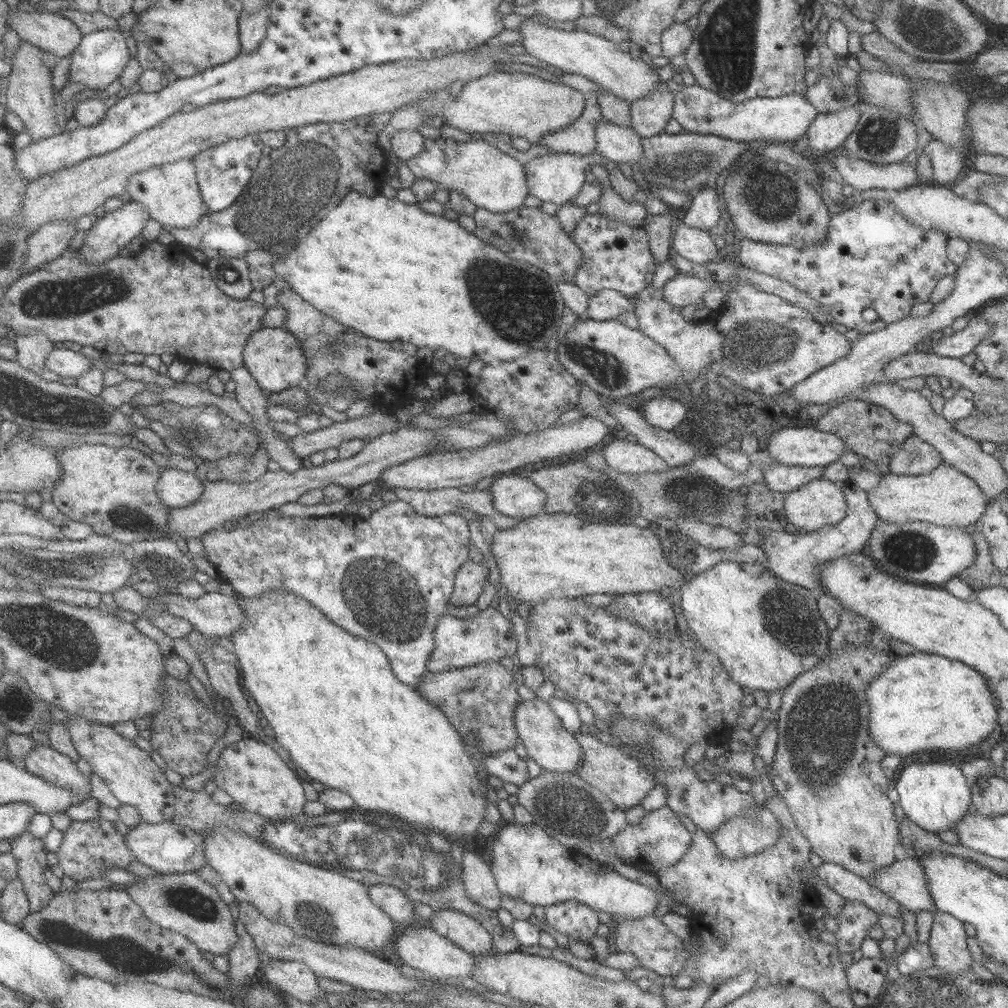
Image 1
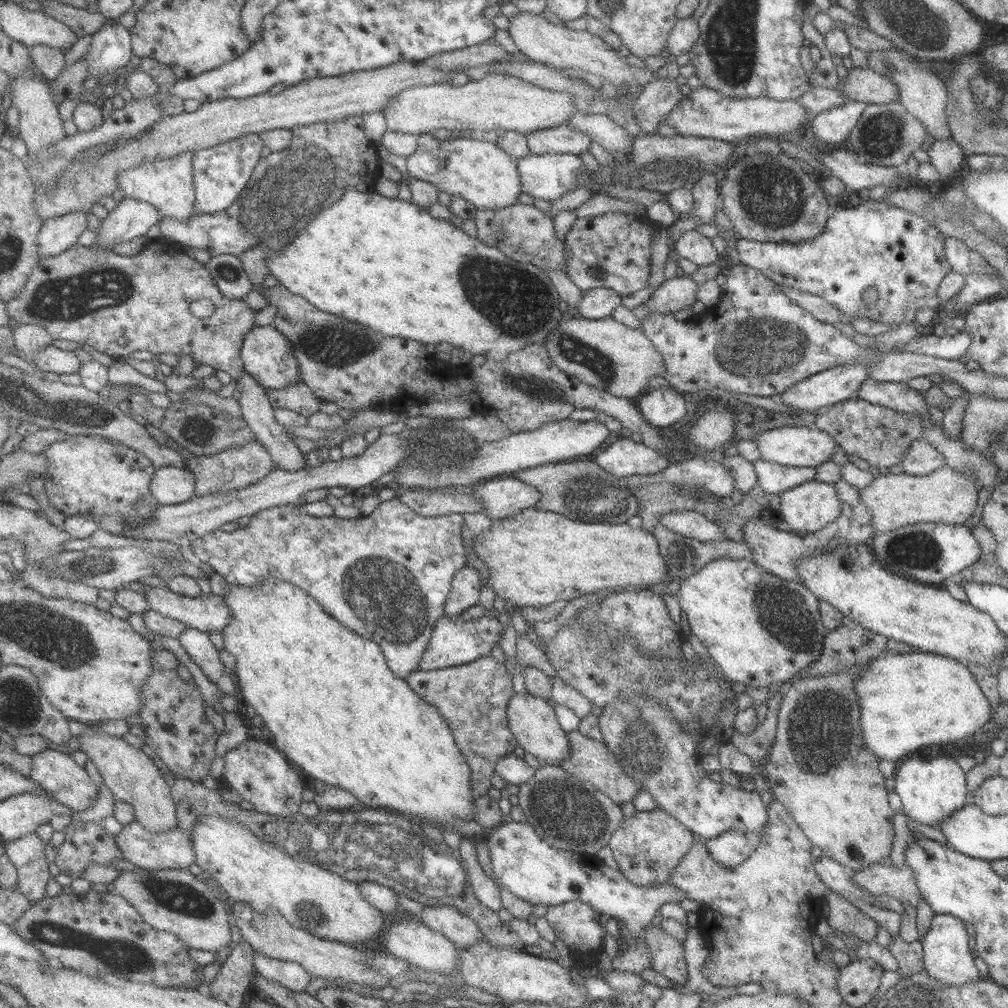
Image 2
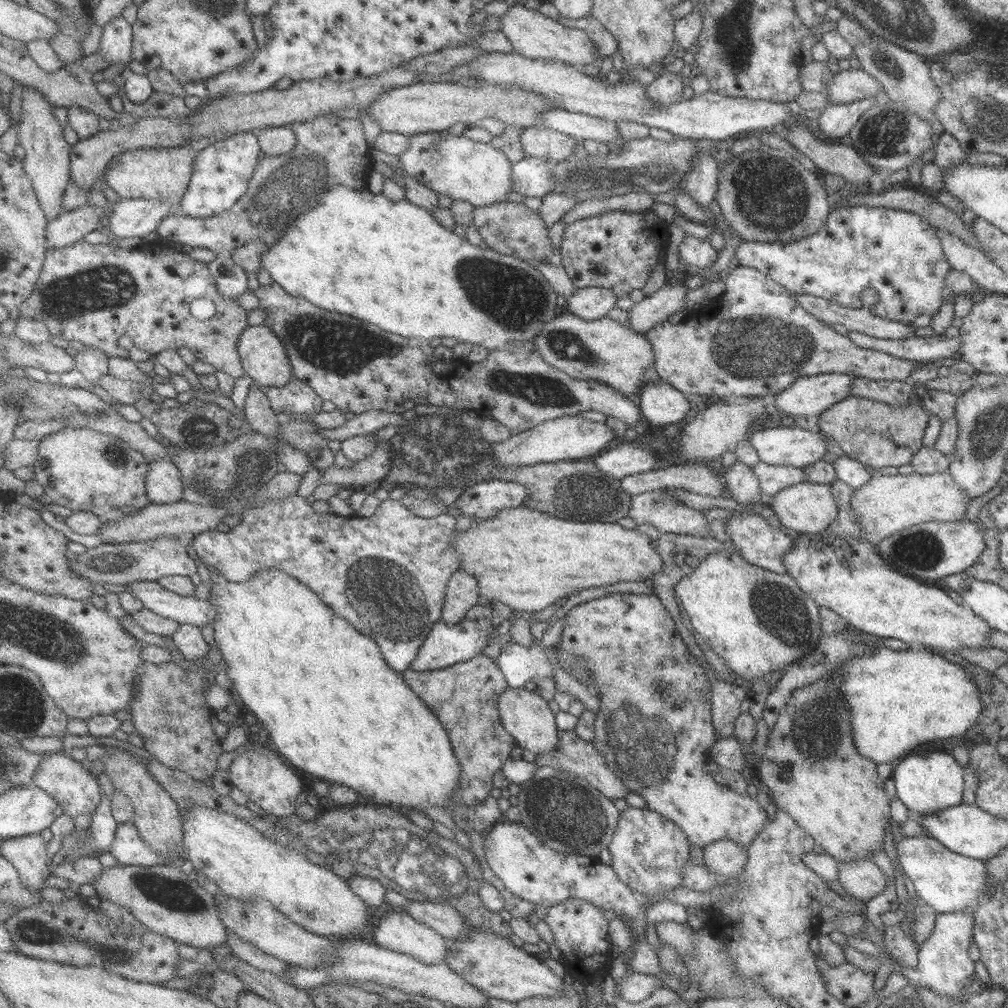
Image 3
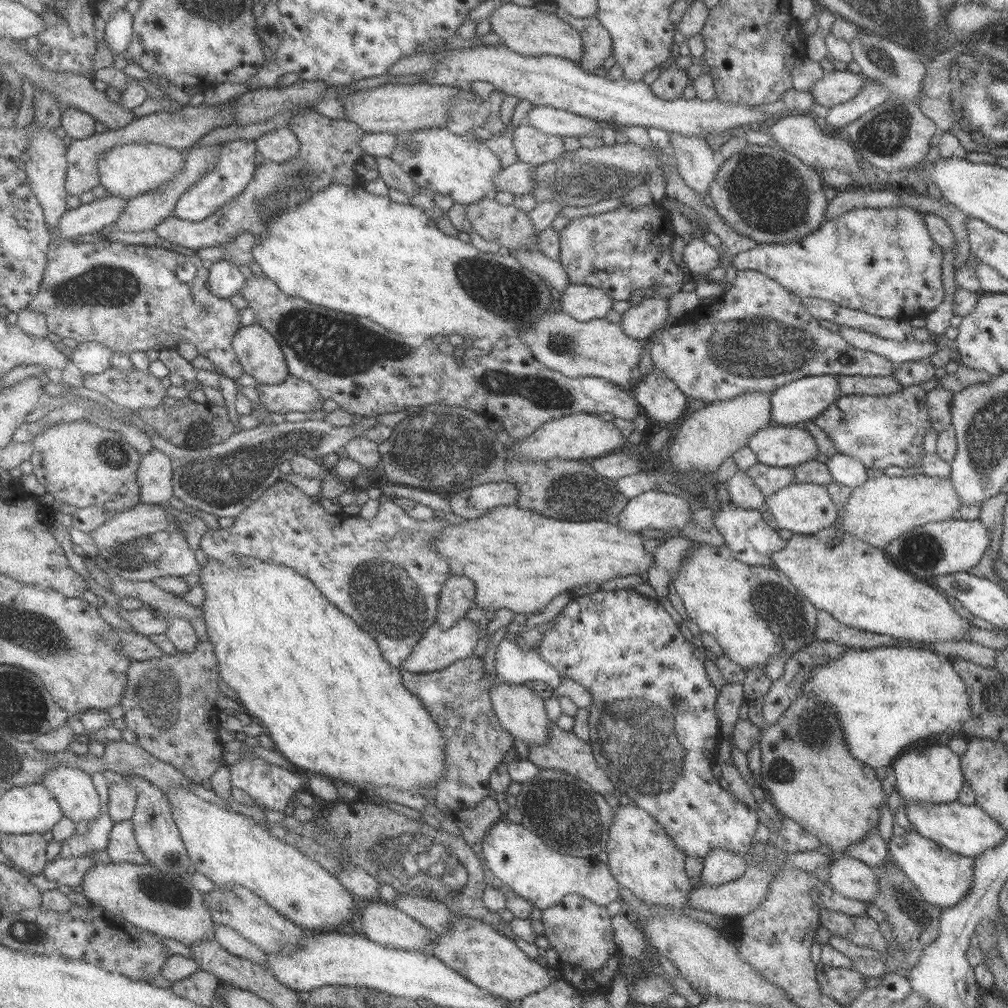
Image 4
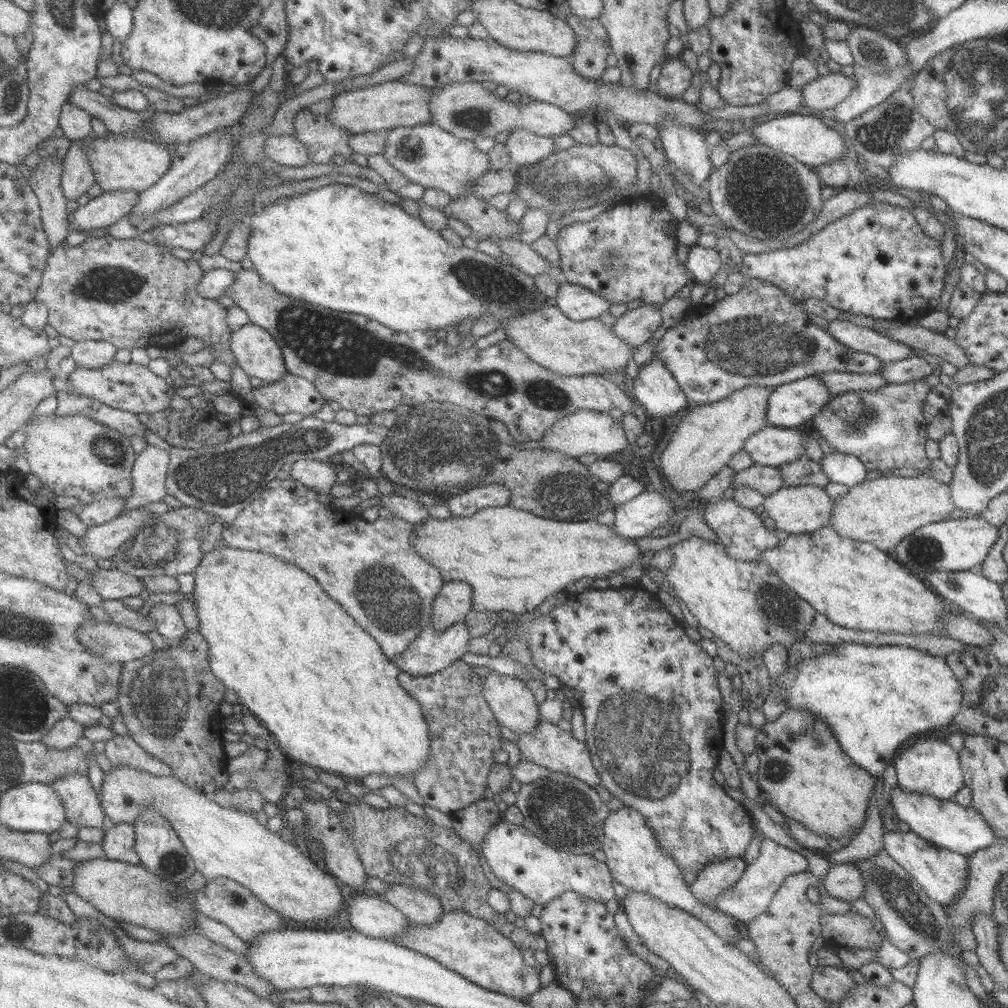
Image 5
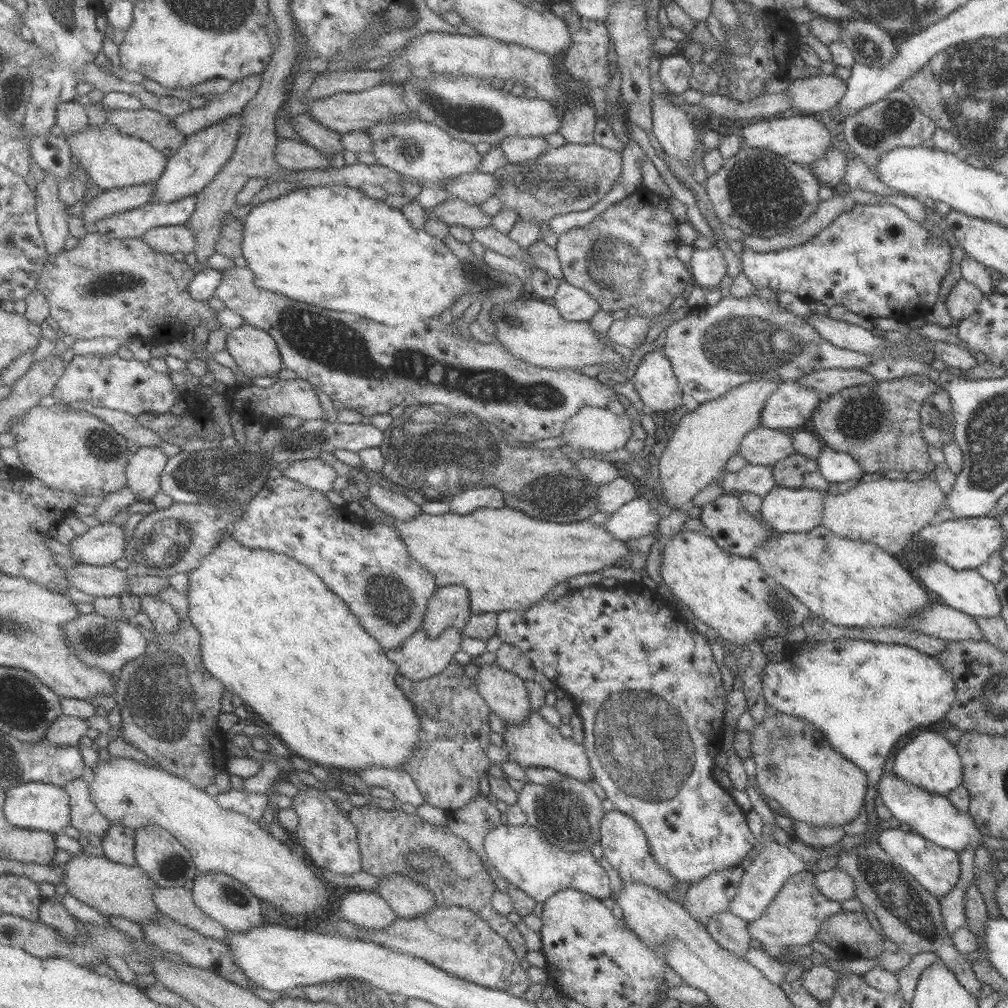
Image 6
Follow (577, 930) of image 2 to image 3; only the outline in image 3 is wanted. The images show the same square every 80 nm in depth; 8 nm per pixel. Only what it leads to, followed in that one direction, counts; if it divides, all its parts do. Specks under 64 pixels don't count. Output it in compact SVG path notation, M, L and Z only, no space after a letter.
M566 898L557 904L547 907L542 921L549 927L553 935L552 944L560 950L563 966L581 985L602 985L608 979L611 959L611 945L607 934L607 923L603 917L604 911L586 900Z

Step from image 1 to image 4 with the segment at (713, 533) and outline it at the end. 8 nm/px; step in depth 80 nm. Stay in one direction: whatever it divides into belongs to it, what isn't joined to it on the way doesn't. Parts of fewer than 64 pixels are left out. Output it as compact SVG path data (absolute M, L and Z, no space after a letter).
M653 489L628 500L616 515L616 526L627 533L641 535L645 529L655 529L668 535L683 530L692 511L683 498Z

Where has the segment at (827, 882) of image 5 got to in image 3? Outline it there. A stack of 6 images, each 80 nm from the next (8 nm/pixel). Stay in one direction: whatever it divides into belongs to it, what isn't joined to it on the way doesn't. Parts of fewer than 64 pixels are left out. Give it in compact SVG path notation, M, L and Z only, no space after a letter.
M867 859L838 863L836 882L840 888L857 900L866 903L885 888L885 875Z

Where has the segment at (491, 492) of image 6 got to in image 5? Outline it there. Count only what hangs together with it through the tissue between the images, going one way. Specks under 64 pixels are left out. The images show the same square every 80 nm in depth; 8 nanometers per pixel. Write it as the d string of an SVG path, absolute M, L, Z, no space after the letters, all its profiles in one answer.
M499 484L479 486L459 495L449 497L445 503L455 517L473 516L481 508L503 507L509 502L509 489Z

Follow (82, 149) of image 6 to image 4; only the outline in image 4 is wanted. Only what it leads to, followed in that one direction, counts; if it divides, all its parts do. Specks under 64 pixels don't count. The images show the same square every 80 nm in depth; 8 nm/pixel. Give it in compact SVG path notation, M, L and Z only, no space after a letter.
M157 143L115 146L98 162L98 171L101 175L100 184L109 194L128 199L151 192L168 180L174 179L174 176L182 171L187 152L189 149L178 150Z

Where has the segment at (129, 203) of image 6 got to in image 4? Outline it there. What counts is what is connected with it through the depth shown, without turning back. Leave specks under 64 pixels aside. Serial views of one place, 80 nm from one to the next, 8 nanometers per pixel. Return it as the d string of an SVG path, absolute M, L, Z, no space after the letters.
M108 194L79 208L69 209L60 220L62 236L59 238L73 241L82 234L105 233L115 227L127 205L128 198Z

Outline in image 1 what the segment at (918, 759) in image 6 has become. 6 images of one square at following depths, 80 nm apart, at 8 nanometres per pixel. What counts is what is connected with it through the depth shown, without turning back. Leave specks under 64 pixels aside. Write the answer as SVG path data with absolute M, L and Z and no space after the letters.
M929 762L929 764L905 764L900 768L893 787L898 793L898 803L905 816L913 824L926 831L939 833L952 830L952 826L971 809L970 782L958 765Z

